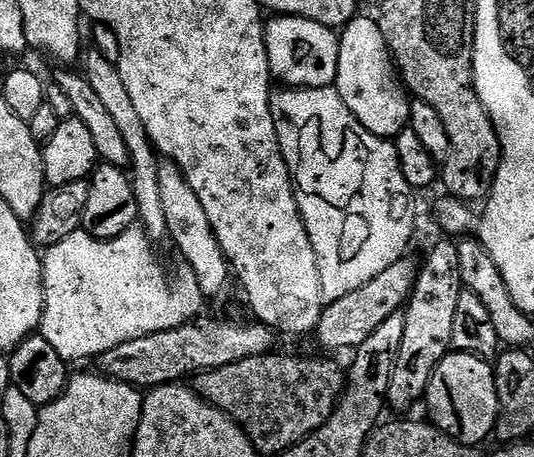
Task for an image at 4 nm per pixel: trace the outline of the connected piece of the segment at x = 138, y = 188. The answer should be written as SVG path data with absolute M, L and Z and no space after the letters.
M91 47L86 56L86 69L84 75L88 86L100 97L101 104L108 109L108 114L116 122L116 130L120 130L120 138L124 138L124 146L128 146L130 162L128 175L132 182L132 190L136 194L136 206L138 207L138 219L151 241L165 241L166 223L164 222L164 206L160 203L160 163L159 153L153 142L148 138L148 130L144 130L144 122L140 122L140 114L132 98L128 95L128 89L124 87L124 78L120 78L118 66L109 56L105 56L98 48Z

